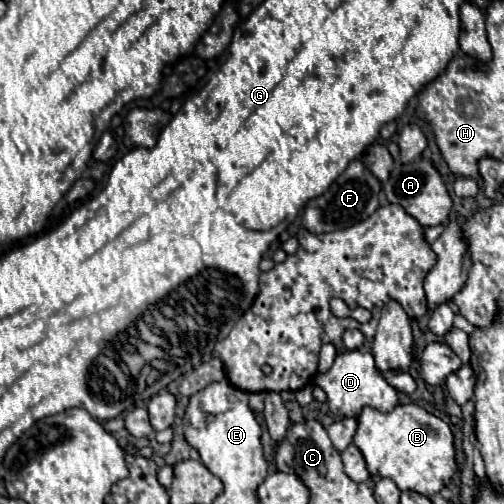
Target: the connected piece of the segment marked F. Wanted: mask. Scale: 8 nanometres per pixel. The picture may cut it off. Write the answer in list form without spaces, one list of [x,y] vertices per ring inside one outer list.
[[[354,160],[322,196],[318,196],[306,204],[304,216],[302,216],[302,226],[312,234],[348,228],[352,224],[366,220],[378,206],[380,206],[380,182],[364,168],[364,164],[360,160]]]

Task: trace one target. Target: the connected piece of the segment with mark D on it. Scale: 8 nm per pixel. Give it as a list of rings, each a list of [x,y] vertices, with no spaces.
[[[344,350],[336,356],[330,370],[316,374],[314,384],[328,394],[328,406],[338,416],[358,416],[364,406],[372,406],[380,412],[390,412],[398,404],[398,390],[390,386],[374,364],[374,356],[362,350]]]

